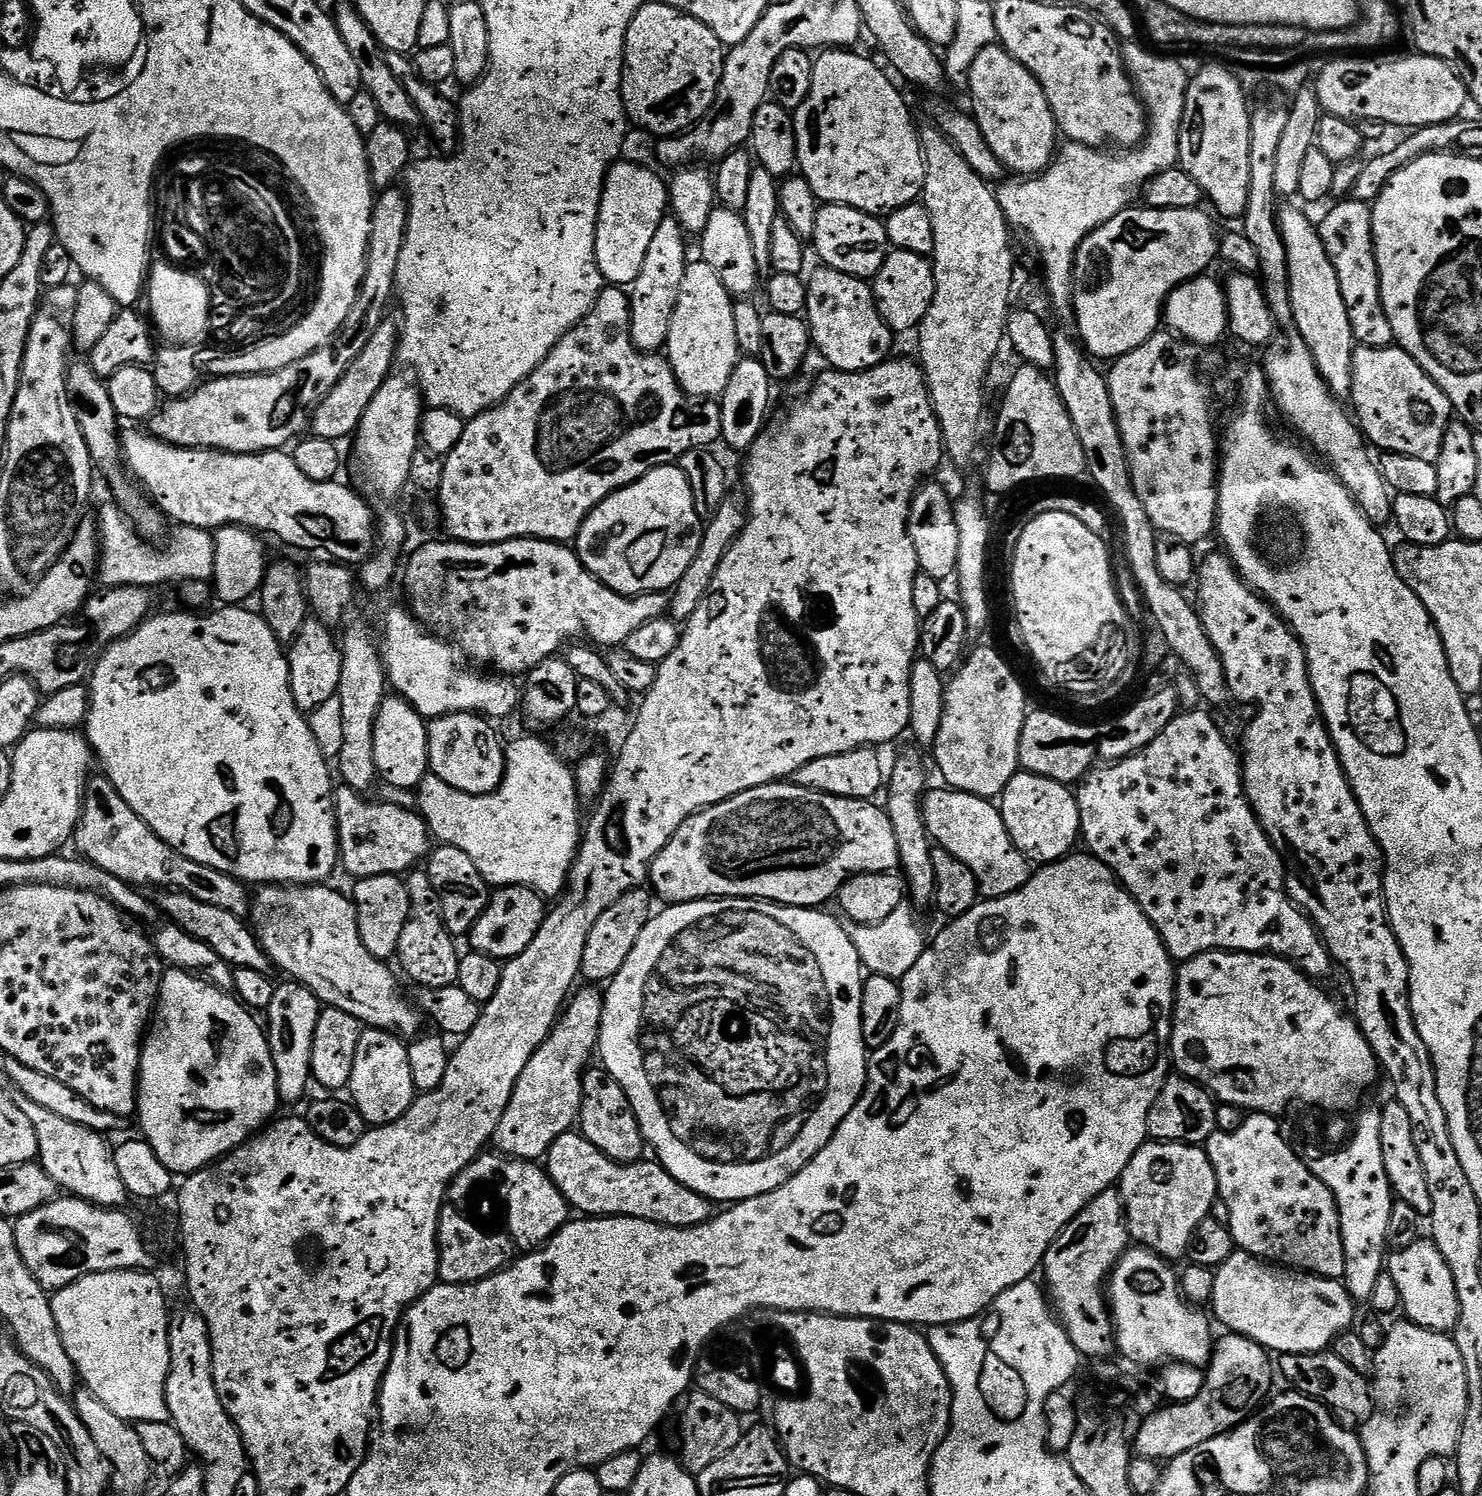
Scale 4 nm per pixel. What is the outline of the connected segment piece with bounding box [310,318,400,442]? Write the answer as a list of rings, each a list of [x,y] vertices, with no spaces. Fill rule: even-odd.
[[[391,318],[385,319],[374,330],[370,342],[366,342],[366,350],[354,358],[350,370],[330,390],[330,394],[312,413],[312,422],[310,425],[311,435],[327,440],[344,442],[344,439],[351,437],[356,428],[362,422],[362,414],[366,414],[366,406],[370,406],[370,401],[374,399],[374,394],[382,390],[382,386],[388,381],[388,377],[393,375],[395,365],[398,360],[398,349],[400,346],[400,329],[397,321]]]

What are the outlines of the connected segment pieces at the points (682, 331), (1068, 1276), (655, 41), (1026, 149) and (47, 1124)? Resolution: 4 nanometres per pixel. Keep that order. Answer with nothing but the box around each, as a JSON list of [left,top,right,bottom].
[[666,259,742,398],[1042,1187,1130,1362],[620,2,726,138],[968,43,1058,178],[19,1098,130,1210]]

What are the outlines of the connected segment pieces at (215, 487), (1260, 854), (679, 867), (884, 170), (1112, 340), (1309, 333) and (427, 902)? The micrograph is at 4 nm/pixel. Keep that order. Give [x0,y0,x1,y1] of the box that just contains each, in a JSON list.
[[122,431,378,566],[1075,710,1334,981],[650,782,900,908],[794,50,924,214],[1072,206,1220,362],[1278,207,1358,398],[395,870,461,988]]

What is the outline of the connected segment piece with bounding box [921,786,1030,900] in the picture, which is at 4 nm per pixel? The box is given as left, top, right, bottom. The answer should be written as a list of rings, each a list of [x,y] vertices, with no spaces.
[[[946,786],[934,788],[929,789],[921,801],[928,834],[939,847],[946,849],[948,853],[970,868],[976,878],[981,897],[986,900],[1002,898],[1023,886],[1030,875],[1030,863],[1027,857],[1019,852],[1018,846],[1011,841],[999,807],[991,799],[980,798],[972,793],[954,790]]]

